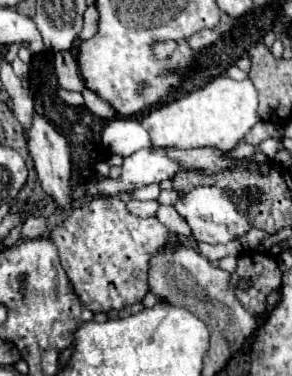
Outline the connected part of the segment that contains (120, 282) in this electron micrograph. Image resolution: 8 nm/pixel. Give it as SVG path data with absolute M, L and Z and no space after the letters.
M104 196L82 202L62 220L50 238L58 246L62 268L82 306L92 314L120 310L150 290L148 264L172 242L172 232L158 218L132 216L120 196Z

